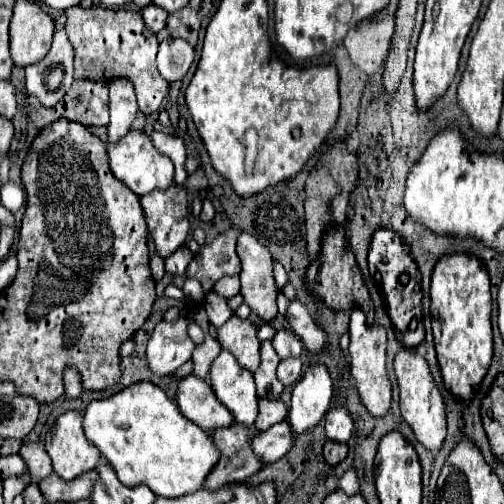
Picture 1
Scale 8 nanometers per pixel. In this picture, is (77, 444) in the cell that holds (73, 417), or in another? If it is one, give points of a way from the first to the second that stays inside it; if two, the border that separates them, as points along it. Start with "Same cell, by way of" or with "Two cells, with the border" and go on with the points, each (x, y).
Same cell, by way of (69, 432)

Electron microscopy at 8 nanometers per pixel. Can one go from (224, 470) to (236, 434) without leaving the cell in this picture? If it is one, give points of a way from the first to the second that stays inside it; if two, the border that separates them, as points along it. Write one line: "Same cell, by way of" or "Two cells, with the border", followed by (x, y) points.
Same cell, by way of (242, 454)

